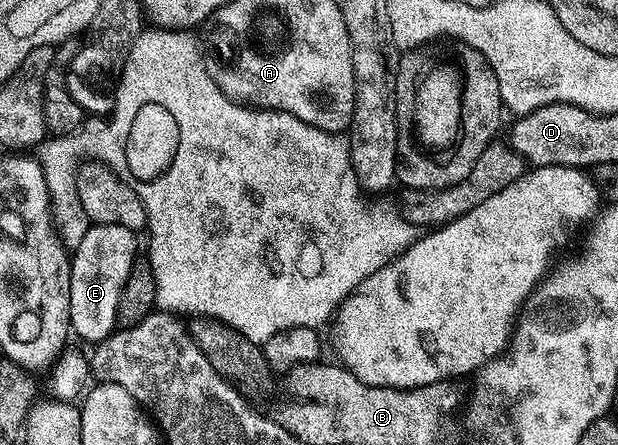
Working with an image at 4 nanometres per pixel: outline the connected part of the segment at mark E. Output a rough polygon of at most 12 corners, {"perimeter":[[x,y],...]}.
{"perimeter":[[89,224],[70,260],[73,334],[105,341],[137,234]]}

